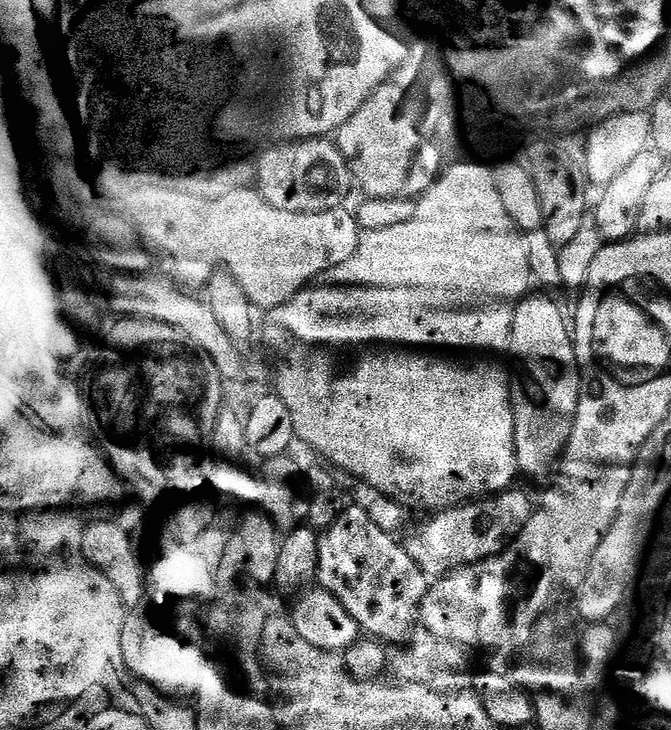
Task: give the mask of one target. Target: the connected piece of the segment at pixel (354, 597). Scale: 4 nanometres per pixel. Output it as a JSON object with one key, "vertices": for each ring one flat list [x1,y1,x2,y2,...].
{"vertices":[[355,506,345,508,319,538,315,574,319,587,334,594,365,633,388,646,403,645,417,627,420,603,430,583,418,562,393,533,382,530,366,510]]}

